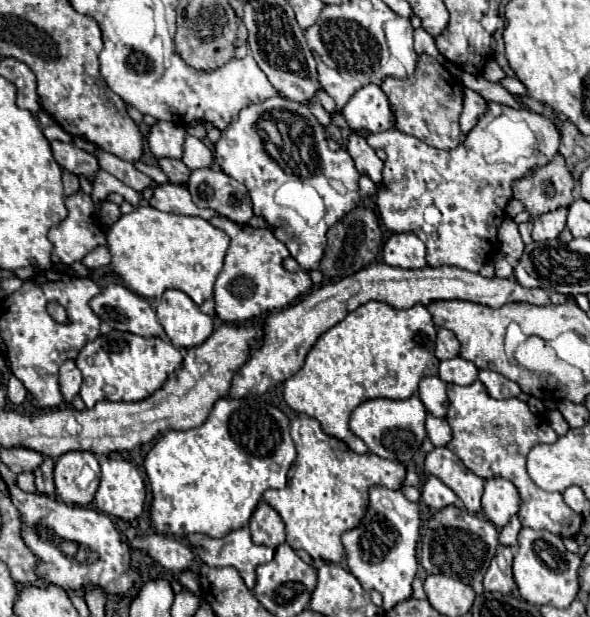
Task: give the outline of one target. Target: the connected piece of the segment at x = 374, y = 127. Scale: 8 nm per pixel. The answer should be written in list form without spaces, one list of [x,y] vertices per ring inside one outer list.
[[[364,85],[358,89],[342,109],[342,115],[352,131],[368,129],[370,133],[376,133],[388,131],[394,125],[388,97],[378,85]]]

